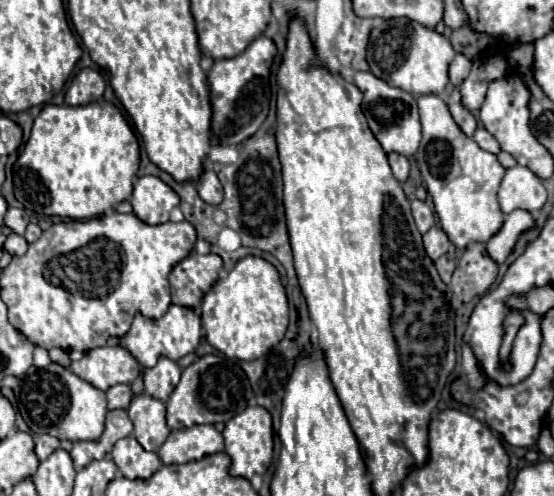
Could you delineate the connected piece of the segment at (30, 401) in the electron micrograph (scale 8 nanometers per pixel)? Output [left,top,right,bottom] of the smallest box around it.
[17,364,107,442]

